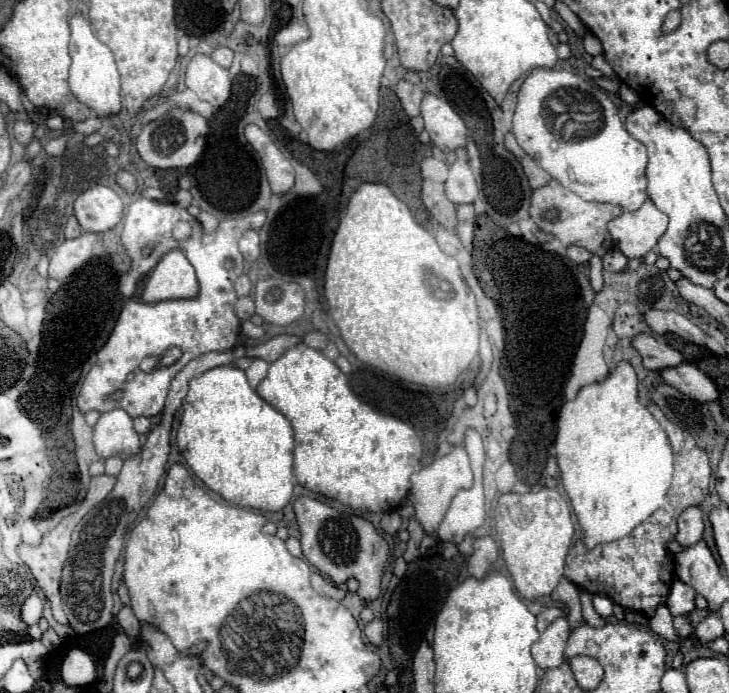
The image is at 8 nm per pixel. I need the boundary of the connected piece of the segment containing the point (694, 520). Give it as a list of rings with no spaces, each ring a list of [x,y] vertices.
[[[691,506],[677,520],[677,536],[675,536],[675,540],[683,548],[689,548],[689,546],[693,546],[693,544],[697,544],[701,540],[701,534],[703,534],[701,510],[697,506]]]

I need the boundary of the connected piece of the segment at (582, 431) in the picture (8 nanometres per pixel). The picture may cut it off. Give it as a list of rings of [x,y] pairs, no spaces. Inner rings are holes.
[[[619,362],[603,382],[583,386],[575,400],[563,404],[557,422],[555,456],[561,470],[561,482],[583,530],[583,544],[587,550],[631,534],[635,526],[661,508],[673,478],[673,452],[669,438],[651,412],[639,404],[637,374],[629,362]]]

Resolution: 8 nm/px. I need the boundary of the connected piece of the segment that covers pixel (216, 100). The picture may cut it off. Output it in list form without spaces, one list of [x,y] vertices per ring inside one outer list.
[[[205,54],[191,58],[185,70],[185,84],[199,96],[199,100],[205,100],[215,108],[221,108],[231,94],[229,70],[221,68]]]

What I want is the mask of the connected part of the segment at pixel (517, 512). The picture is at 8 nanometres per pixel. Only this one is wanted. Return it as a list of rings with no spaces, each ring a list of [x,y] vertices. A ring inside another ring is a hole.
[[[541,488],[539,492],[529,494],[507,492],[497,500],[495,524],[507,570],[521,596],[531,600],[551,594],[563,578],[565,558],[575,530],[567,500],[551,488]]]

